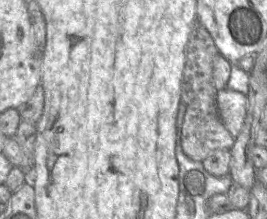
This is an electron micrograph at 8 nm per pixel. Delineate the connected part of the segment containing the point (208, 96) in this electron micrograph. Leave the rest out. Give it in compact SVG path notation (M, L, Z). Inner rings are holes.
M208 83L196 93L193 93L191 102L186 107L181 130L178 130L179 145L184 154L195 161L203 161L213 151L230 150L235 137L227 130L220 119L215 100L215 89Z

